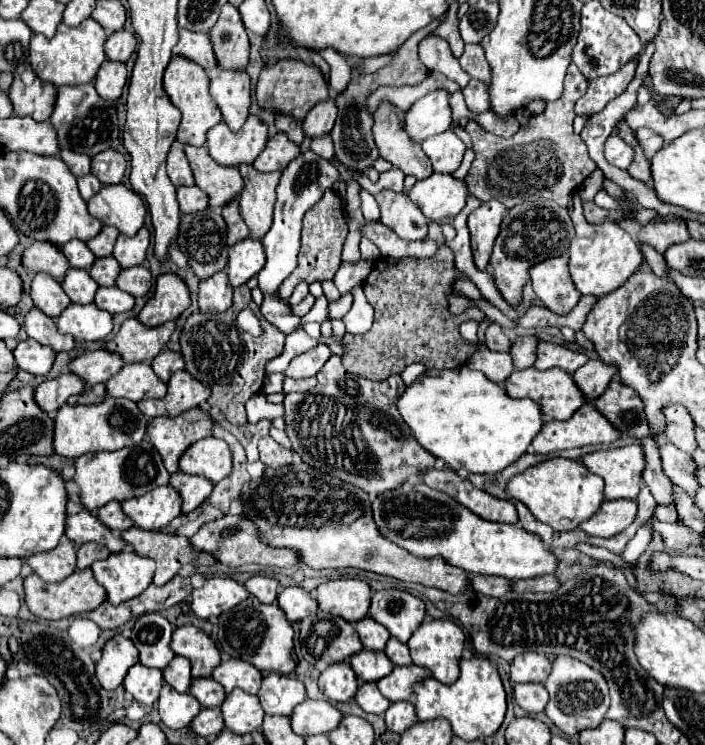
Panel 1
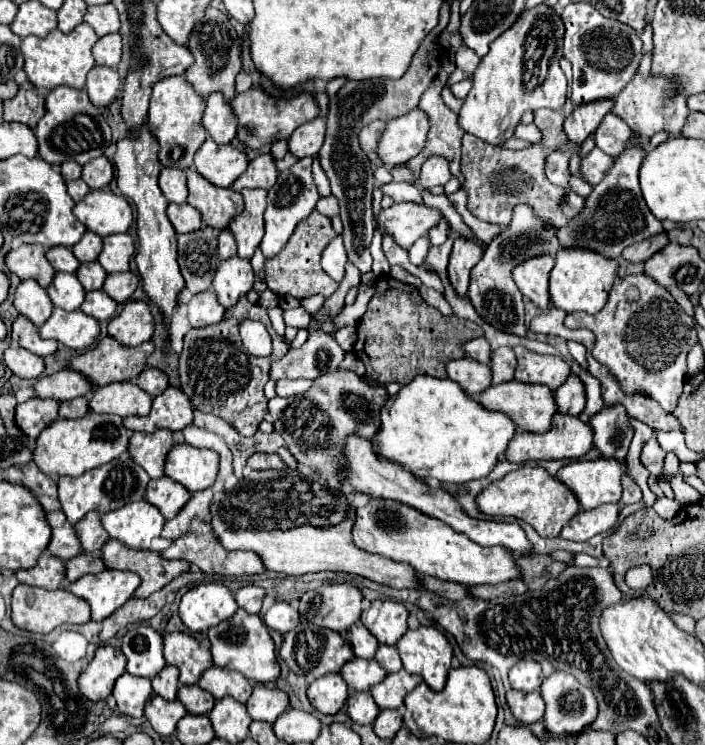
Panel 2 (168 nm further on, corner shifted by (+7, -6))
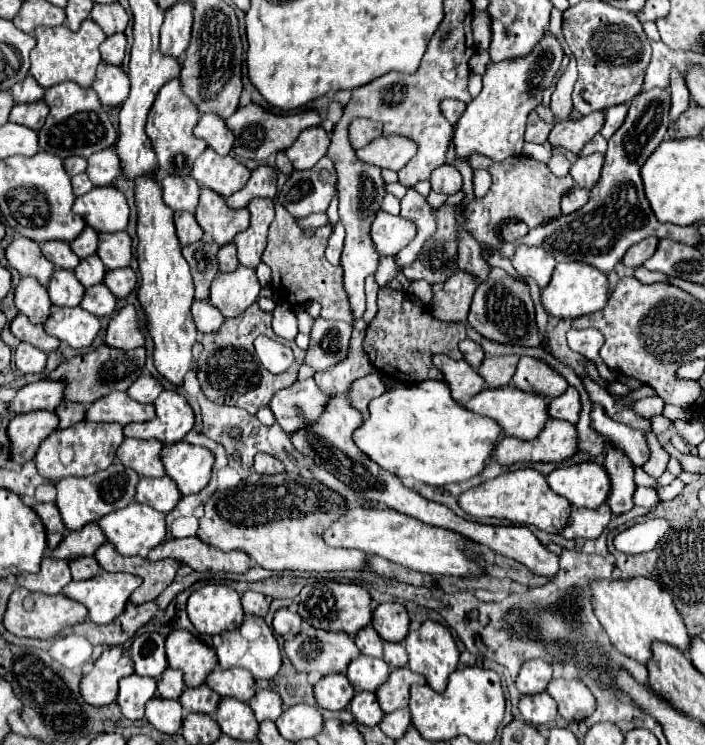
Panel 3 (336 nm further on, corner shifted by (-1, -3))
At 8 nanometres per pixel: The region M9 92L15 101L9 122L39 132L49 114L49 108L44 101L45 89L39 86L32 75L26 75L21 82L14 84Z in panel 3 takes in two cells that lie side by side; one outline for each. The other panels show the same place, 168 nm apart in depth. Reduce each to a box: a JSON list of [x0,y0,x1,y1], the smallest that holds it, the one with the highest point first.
[[9,75,45,103],[9,99,49,132]]

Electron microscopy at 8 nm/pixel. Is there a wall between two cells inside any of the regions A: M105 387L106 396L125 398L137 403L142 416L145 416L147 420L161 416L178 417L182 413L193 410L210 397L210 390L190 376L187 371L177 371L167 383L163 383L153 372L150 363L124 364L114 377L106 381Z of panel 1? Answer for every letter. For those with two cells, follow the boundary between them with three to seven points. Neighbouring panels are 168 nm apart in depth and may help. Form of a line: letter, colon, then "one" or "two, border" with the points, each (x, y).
A: two, border (166, 383), (166, 392), (161, 398), (142, 399), (136, 402)

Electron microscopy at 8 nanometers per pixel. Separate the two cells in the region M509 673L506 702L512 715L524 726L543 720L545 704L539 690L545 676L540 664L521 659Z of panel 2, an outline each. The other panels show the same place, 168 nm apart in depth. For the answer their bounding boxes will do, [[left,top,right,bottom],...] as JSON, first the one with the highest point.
[[508,659,544,693],[506,688,545,726]]

